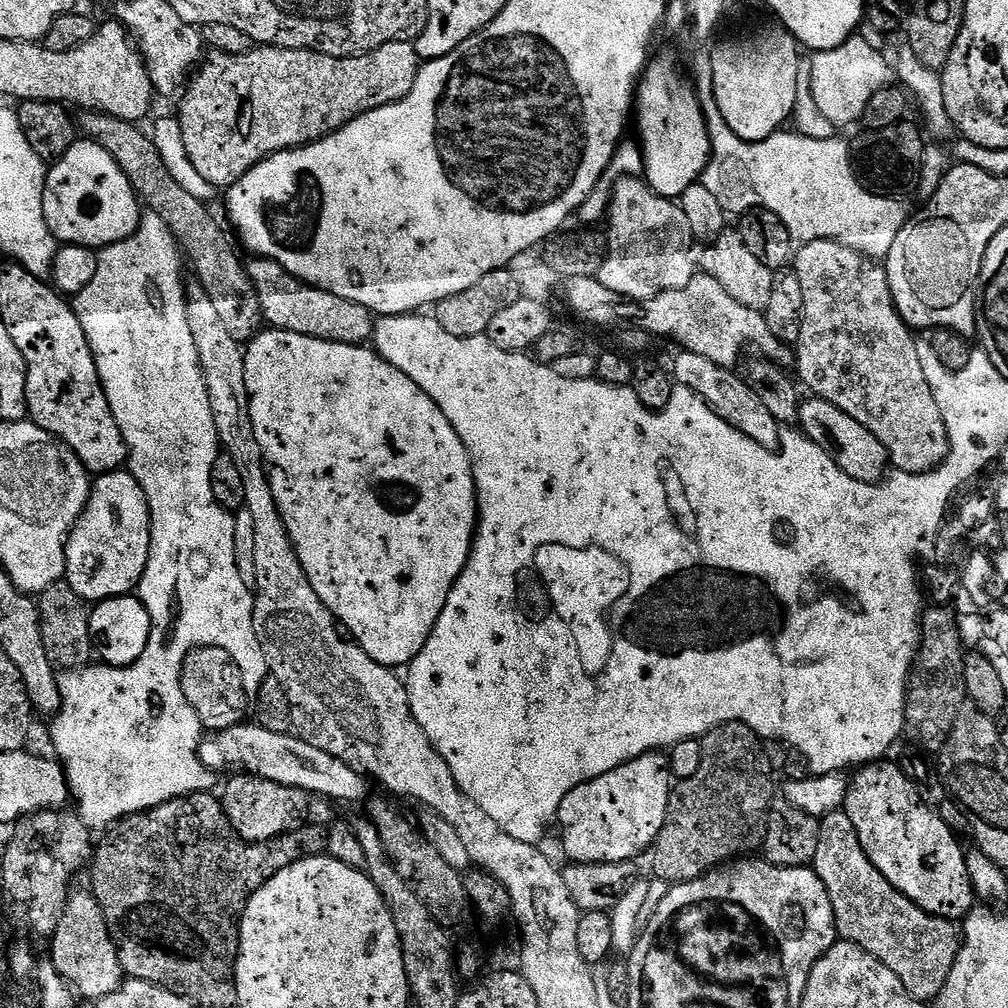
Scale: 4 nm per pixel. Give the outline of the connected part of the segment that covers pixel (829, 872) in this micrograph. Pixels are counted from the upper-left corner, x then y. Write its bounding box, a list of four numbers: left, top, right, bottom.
[814,810,962,1002]

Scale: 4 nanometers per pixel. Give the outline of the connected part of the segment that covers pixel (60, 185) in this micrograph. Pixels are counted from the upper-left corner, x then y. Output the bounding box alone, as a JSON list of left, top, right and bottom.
[44,138,142,250]

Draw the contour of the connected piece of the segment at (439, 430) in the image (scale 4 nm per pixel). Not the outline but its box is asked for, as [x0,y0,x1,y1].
[244,328,476,670]

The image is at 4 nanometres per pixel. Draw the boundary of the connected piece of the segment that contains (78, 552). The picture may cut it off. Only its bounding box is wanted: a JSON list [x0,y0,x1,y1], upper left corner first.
[64,470,152,602]

